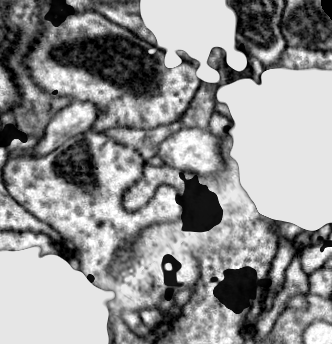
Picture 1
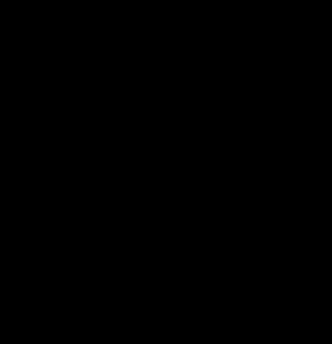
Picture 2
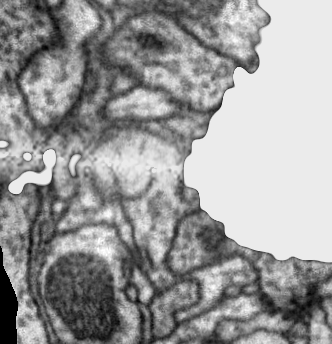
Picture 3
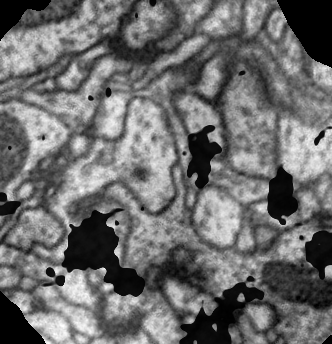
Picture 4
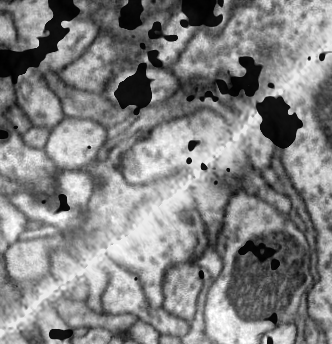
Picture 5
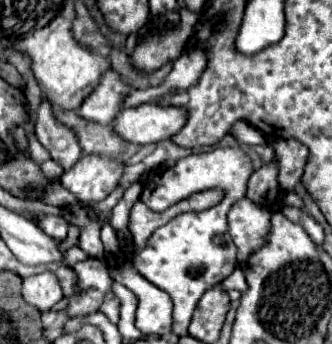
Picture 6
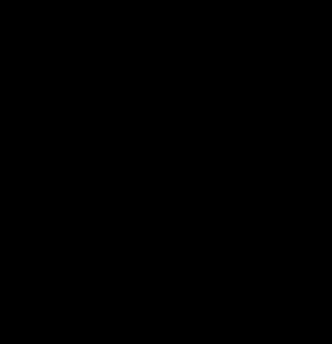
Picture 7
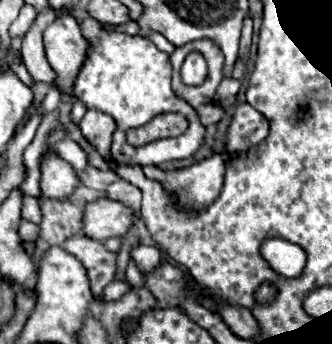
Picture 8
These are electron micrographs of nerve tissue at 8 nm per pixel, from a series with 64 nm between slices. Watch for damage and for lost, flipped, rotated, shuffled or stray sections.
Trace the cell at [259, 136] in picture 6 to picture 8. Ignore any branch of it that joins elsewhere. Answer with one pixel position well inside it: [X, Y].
[196, 186]

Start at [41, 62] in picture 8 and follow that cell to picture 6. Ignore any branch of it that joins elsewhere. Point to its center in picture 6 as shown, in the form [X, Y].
[110, 308]

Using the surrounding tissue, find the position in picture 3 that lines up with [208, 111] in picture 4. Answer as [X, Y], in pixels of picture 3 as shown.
[157, 93]

